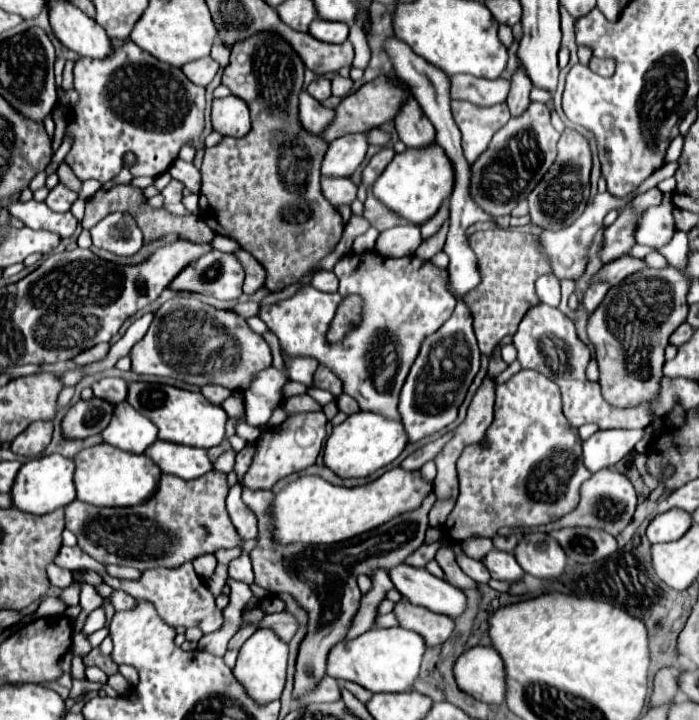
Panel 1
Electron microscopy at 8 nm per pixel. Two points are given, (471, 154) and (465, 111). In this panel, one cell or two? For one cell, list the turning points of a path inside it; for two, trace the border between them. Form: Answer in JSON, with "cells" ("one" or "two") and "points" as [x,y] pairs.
{"cells":"one","points":[[475,124]]}

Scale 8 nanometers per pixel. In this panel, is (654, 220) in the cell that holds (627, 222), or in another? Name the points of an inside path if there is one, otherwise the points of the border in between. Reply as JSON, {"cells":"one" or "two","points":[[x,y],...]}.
{"cells":"two","points":[[636,243],[636,231],[640,226],[640,221],[644,218],[645,212],[650,207],[660,205],[664,194]]}

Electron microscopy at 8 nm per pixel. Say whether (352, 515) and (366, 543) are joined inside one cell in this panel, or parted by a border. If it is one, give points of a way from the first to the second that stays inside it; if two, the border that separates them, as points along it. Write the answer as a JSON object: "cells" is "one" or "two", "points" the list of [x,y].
{"cells":"two","points":[[279,545],[291,545],[294,543],[331,545],[360,536],[382,526],[398,515],[420,508],[424,499],[431,494]]}

